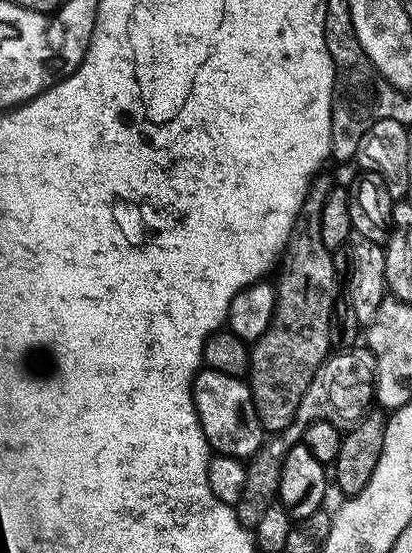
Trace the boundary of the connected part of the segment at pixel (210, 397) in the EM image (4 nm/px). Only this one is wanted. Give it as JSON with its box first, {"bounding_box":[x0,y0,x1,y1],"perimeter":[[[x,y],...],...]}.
{"bounding_box":[193,367,267,459],"perimeter":[[[208,367],[202,368],[197,374],[197,380],[193,382],[193,399],[196,416],[200,417],[204,432],[211,438],[212,448],[226,457],[249,459],[262,450],[267,441],[267,430],[262,427],[257,414],[257,402],[253,399],[250,382],[241,380],[245,379],[235,373],[224,373],[219,369]]]}

